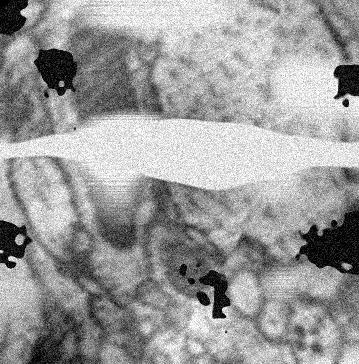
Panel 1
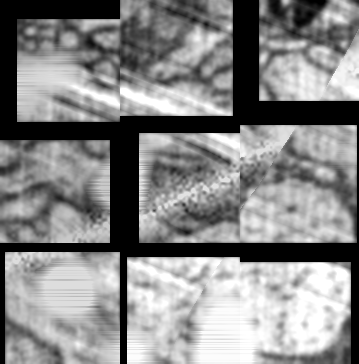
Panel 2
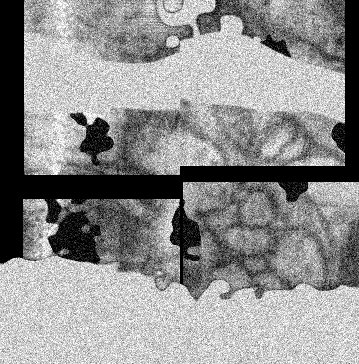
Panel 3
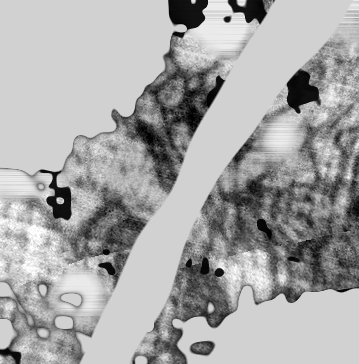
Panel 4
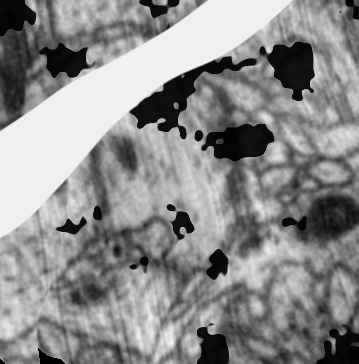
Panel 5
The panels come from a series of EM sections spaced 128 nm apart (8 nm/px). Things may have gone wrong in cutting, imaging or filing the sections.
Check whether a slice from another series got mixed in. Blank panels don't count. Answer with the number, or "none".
none

